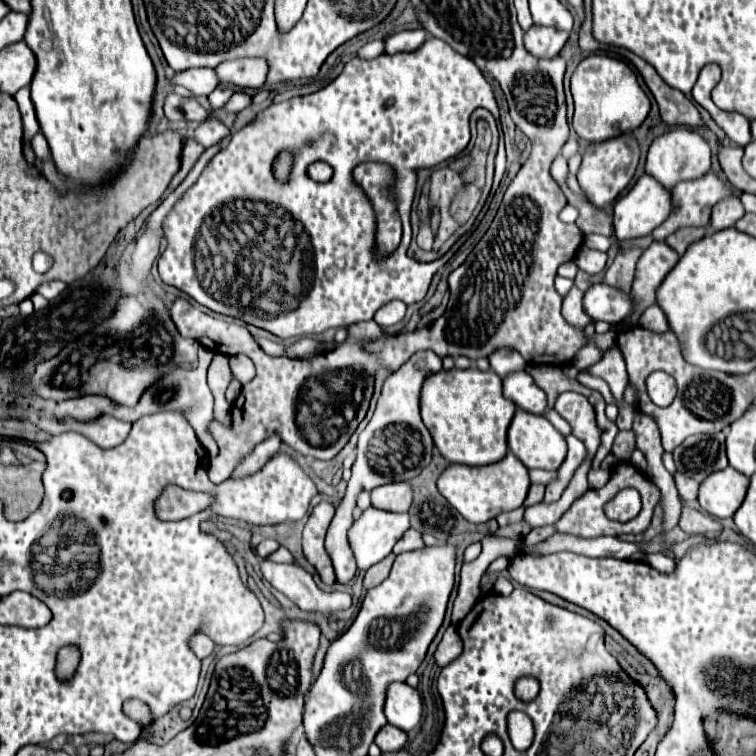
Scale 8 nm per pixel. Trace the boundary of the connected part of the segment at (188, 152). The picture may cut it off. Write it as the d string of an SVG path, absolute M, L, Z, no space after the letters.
M186 137L186 141L184 141L184 149L182 149L182 165L180 165L180 171L178 171L178 173L174 175L174 179L170 181L166 193L172 193L172 191L184 181L184 177L188 175L188 171L192 169L194 161L200 157L202 151L204 151L204 147L202 147L194 137Z

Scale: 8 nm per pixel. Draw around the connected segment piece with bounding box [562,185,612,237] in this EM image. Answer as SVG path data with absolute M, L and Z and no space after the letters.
M562 185L562 191L568 199L568 205L576 207L580 213L576 219L578 229L592 229L592 232L598 233L598 235L606 235L606 237L612 235L612 215L608 211L596 209L594 205L590 205L586 201L584 195L570 191L566 185Z

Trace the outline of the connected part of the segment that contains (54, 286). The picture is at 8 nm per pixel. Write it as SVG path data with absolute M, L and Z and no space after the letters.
M46 281L44 285L38 285L36 293L40 293L40 295L46 297L46 299L54 299L54 297L58 297L58 293L62 293L64 289L66 289L64 281Z

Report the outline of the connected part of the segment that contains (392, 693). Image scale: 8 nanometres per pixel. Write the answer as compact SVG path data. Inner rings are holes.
M390 683L386 689L384 713L388 723L412 733L422 721L422 699L414 687L408 683Z

